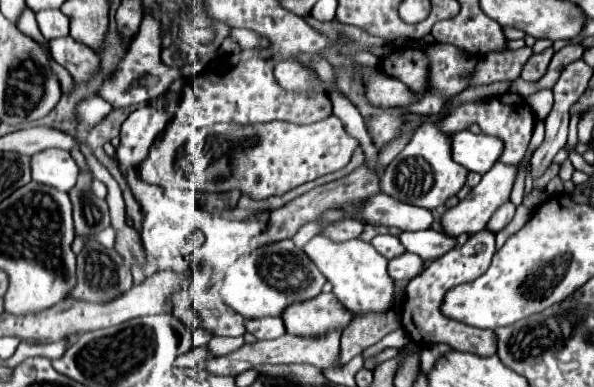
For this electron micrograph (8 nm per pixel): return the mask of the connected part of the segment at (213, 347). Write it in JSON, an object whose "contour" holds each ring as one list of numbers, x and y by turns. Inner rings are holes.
{"contour":[[212,337,212,341,206,345,206,349,212,355,226,355,226,353,232,353,234,349,238,349,242,343,244,343,244,337,236,337,236,339,230,339,230,337]]}

